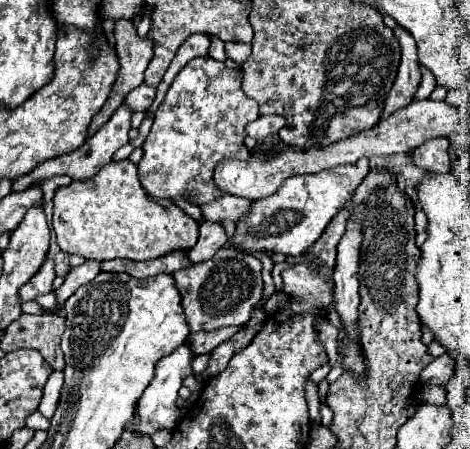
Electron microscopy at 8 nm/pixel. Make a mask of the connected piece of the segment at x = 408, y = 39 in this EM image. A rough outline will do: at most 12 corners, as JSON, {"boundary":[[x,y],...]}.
{"boundary":[[397,28],[401,64],[381,120],[411,104],[421,82],[417,46]]}

